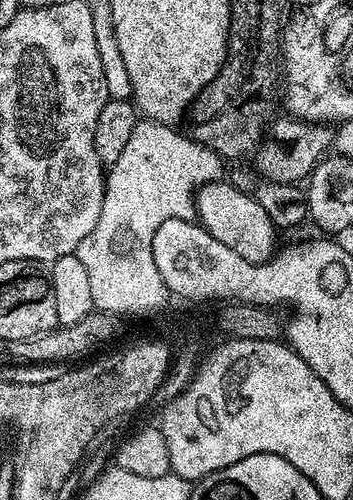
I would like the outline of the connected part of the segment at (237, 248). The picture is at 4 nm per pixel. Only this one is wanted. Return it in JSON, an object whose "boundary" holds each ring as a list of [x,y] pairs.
{"boundary":[[[215,181],[199,187],[196,192],[196,219],[202,228],[216,241],[228,245],[235,253],[240,253],[244,261],[249,263],[265,263],[275,254],[274,234],[276,228],[274,222],[264,213],[253,194],[249,191],[236,189],[229,181]]]}

